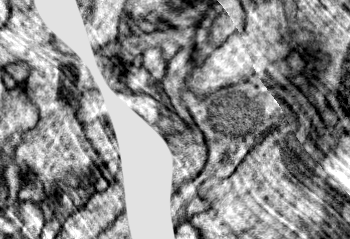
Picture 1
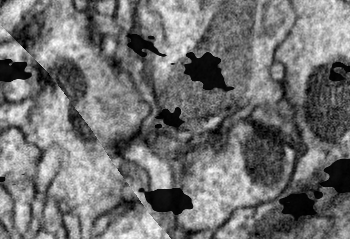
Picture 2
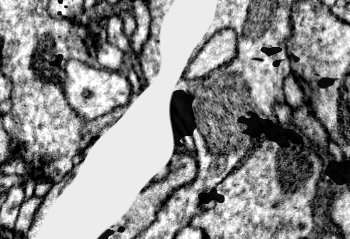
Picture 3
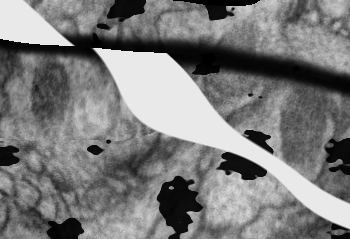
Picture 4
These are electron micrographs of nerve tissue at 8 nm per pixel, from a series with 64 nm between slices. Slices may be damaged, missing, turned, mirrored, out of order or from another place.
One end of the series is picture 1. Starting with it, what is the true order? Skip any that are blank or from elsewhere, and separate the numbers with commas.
1, 3, 4, 2

